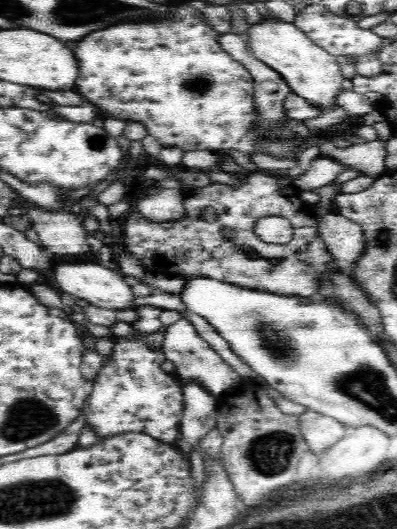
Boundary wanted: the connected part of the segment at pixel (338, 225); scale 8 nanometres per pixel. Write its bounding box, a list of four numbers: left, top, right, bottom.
[317,210,365,261]

